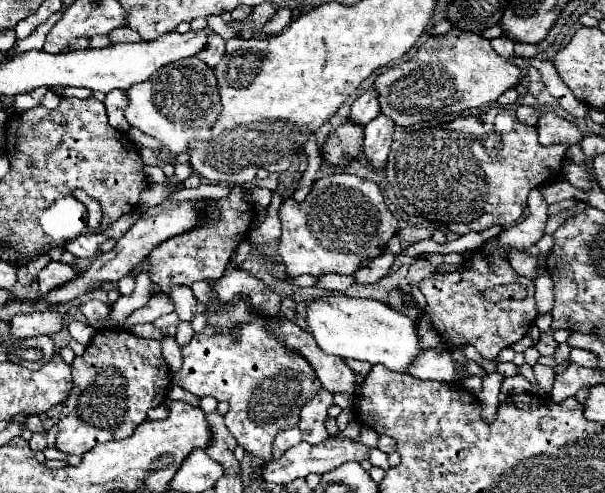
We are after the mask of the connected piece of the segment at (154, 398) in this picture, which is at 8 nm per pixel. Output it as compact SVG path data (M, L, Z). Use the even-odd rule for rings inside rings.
M109 327L95 333L81 357L71 363L73 389L61 405L57 449L67 455L83 455L97 443L127 439L139 423L147 419L147 411L167 399L171 371L161 355L155 339L143 339L127 329Z

